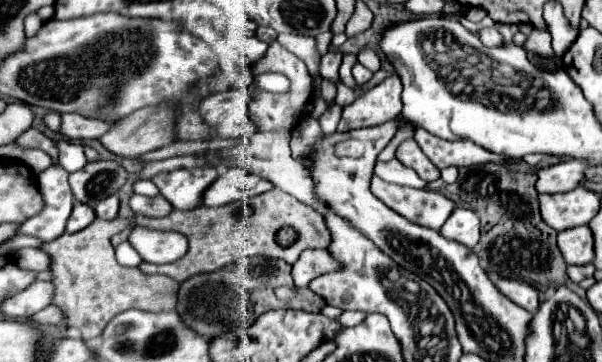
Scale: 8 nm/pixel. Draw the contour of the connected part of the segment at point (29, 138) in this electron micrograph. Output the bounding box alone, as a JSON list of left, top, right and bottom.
[16,128,58,164]

